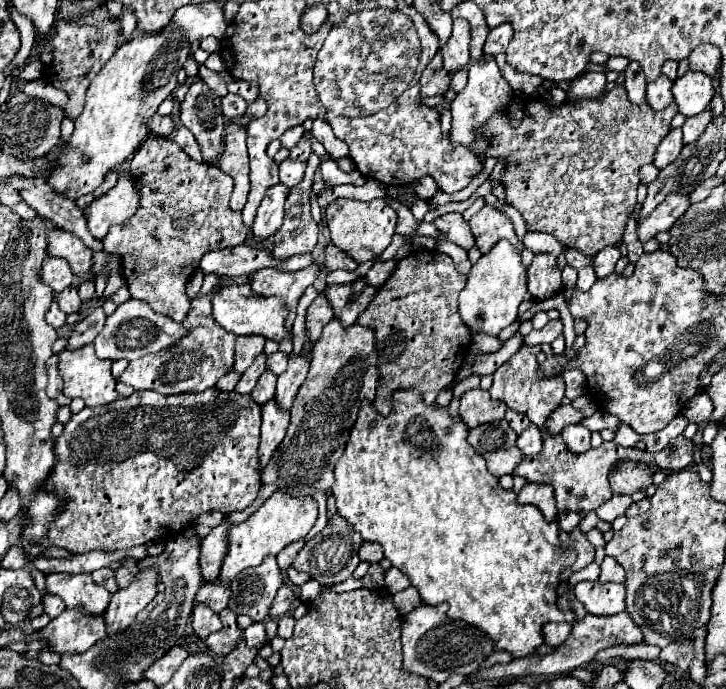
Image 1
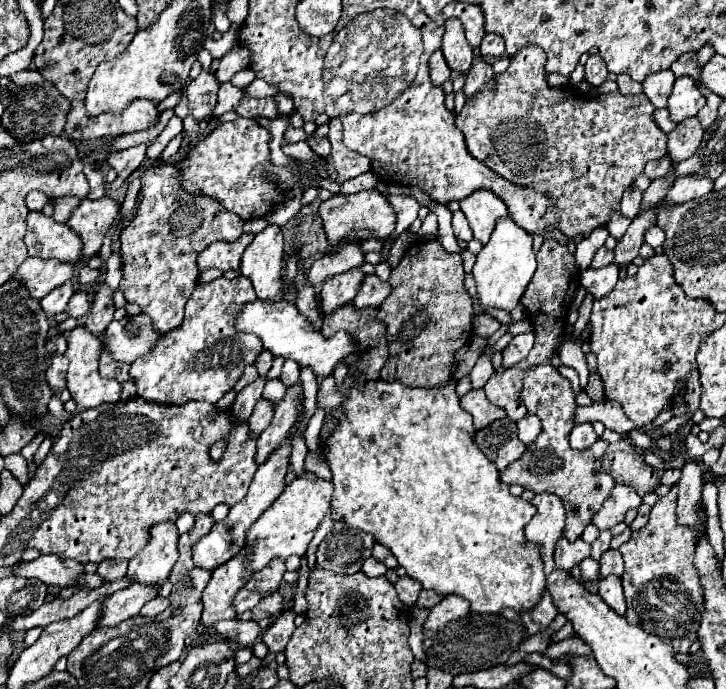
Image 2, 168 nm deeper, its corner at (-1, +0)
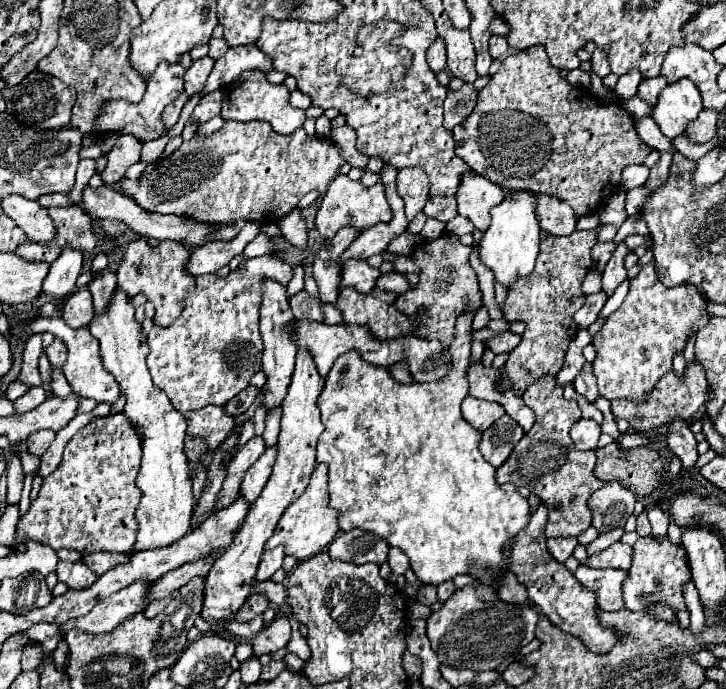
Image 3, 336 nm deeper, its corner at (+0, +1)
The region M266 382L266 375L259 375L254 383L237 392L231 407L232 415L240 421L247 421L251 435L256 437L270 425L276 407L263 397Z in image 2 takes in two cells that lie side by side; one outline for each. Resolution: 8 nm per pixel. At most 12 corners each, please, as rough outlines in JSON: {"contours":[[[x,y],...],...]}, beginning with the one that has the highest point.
{"contours":[[[266,375],[237,392],[232,415],[248,421],[263,397]],[[266,397],[258,399],[247,421],[251,435],[265,431],[275,407]]]}

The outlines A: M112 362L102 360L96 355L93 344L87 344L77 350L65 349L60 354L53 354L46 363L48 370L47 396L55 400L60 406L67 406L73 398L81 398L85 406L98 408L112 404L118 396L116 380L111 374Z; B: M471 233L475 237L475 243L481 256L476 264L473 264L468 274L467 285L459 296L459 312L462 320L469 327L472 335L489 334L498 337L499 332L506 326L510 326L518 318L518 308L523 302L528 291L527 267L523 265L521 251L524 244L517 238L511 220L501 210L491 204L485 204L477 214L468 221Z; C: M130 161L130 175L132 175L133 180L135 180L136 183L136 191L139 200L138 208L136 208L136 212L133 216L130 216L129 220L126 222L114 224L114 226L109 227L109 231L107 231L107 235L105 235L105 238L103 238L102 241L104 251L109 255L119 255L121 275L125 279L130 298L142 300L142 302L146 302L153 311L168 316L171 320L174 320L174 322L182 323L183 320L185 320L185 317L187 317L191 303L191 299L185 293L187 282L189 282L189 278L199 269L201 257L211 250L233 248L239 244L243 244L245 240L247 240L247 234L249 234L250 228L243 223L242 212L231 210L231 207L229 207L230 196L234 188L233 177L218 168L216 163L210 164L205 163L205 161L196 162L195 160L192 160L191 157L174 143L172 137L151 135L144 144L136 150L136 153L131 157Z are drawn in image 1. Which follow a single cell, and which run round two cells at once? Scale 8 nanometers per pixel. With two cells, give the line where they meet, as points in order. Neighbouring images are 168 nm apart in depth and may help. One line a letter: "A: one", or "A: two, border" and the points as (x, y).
A: two, border (58, 355), (57, 368), (63, 381), (62, 391), (71, 399)
B: two, border (520, 251), (508, 239), (502, 238), (489, 251), (483, 254)
C: one

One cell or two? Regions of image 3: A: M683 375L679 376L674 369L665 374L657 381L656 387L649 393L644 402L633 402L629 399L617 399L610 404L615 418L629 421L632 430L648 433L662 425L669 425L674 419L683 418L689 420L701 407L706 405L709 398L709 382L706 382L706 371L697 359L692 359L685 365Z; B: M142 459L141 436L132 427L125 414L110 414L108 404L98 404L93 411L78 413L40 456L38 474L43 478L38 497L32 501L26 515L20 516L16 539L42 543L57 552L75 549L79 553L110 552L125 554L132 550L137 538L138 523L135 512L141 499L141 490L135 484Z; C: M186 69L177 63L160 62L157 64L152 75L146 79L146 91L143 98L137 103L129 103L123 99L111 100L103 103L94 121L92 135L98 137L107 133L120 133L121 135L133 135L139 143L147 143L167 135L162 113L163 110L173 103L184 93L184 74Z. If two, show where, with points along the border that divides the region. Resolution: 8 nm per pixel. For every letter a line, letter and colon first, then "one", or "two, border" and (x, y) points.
A: one
B: two, border (109, 414), (97, 416), (83, 426), (64, 446), (56, 467), (43, 478)
C: one

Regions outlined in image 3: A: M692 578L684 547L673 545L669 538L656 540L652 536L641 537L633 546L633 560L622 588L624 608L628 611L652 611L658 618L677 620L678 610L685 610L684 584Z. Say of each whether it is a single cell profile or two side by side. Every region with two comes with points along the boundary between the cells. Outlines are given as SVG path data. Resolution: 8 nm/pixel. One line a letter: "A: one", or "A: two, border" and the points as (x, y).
A: one

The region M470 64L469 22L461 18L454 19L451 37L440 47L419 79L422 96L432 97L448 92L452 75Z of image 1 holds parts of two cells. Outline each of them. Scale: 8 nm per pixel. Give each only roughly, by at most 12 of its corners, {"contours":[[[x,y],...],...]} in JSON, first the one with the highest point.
{"contours":[[[453,20],[440,47],[450,75],[469,67],[470,25]],[[437,51],[419,79],[422,96],[448,92],[452,75]]]}

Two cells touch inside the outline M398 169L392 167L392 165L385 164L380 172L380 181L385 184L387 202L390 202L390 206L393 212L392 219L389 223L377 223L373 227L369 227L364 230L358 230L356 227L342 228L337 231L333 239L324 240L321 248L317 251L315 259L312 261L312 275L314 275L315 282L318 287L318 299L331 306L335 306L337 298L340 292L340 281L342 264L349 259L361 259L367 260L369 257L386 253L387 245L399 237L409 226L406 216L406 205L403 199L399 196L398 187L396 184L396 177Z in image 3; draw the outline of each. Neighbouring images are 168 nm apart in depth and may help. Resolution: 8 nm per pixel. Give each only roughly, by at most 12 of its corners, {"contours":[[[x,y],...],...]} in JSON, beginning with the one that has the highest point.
{"contours":[[[387,163],[380,172],[389,223],[362,230],[343,253],[367,260],[386,253],[387,245],[405,233],[410,221],[396,184],[398,169]],[[342,228],[324,240],[311,272],[318,299],[337,303],[341,257],[361,232]]]}

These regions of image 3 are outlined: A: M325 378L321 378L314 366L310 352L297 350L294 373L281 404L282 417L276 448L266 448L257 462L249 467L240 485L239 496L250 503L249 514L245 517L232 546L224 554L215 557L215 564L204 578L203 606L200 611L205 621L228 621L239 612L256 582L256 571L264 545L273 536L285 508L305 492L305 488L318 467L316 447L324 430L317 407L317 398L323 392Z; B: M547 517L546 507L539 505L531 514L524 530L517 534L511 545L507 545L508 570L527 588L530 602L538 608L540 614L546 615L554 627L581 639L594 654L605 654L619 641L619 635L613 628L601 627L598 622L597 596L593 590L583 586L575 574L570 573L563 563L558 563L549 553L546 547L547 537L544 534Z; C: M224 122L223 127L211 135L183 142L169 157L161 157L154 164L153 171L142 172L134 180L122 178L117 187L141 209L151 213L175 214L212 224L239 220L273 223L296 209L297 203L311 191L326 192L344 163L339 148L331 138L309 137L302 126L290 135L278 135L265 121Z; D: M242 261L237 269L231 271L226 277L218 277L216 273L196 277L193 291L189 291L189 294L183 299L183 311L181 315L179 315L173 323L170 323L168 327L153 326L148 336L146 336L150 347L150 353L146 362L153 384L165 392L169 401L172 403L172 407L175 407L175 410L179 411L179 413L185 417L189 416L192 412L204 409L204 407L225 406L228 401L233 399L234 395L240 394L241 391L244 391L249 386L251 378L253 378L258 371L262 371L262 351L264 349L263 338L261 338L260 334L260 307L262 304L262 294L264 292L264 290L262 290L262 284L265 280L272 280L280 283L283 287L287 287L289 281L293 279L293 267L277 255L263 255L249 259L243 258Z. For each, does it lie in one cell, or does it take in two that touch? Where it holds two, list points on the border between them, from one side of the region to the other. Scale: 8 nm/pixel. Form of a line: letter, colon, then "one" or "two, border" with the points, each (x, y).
A: two, border (276, 447), (276, 455), (270, 475), (258, 497), (250, 504)
B: one
C: one
D: one

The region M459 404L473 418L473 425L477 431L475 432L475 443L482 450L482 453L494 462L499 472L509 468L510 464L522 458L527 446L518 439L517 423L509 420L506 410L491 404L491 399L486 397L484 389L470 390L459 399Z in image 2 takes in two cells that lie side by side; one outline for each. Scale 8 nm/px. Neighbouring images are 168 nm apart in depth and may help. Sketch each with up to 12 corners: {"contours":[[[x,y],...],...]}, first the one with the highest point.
{"contours":[[[472,389],[459,399],[481,430],[507,418],[506,410],[491,404],[484,389]],[[503,418],[475,432],[475,443],[502,472],[527,446]]]}

